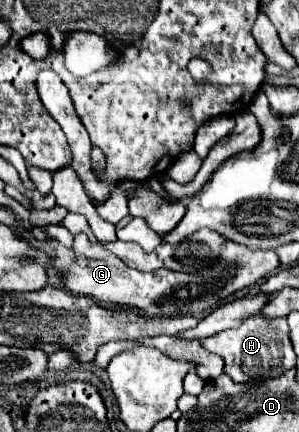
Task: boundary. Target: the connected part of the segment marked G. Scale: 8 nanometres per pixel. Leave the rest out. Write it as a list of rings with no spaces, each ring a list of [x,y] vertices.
[[[78,234],[72,250],[78,256],[78,262],[72,270],[62,272],[66,290],[94,296],[100,304],[108,308],[142,308],[150,318],[154,316],[176,316],[176,314],[198,314],[210,308],[218,308],[220,300],[228,298],[236,290],[248,288],[264,280],[270,272],[280,266],[280,260],[274,250],[248,250],[246,246],[236,246],[228,242],[222,250],[216,266],[208,268],[202,274],[182,274],[172,270],[156,270],[156,272],[138,272],[118,260],[112,252],[104,250],[98,242],[90,244],[86,234]]]

